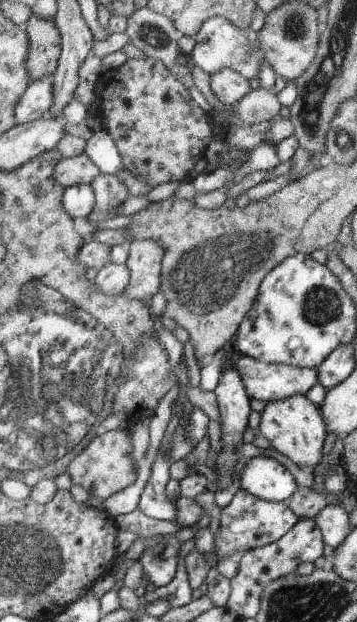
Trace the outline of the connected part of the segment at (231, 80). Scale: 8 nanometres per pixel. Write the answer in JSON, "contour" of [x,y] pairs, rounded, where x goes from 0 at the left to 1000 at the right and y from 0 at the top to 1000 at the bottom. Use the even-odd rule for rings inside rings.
{"contour":[[[644,109],[599,114],[588,121],[594,150],[633,169],[661,170],[661,166],[706,141],[689,124]]]}

